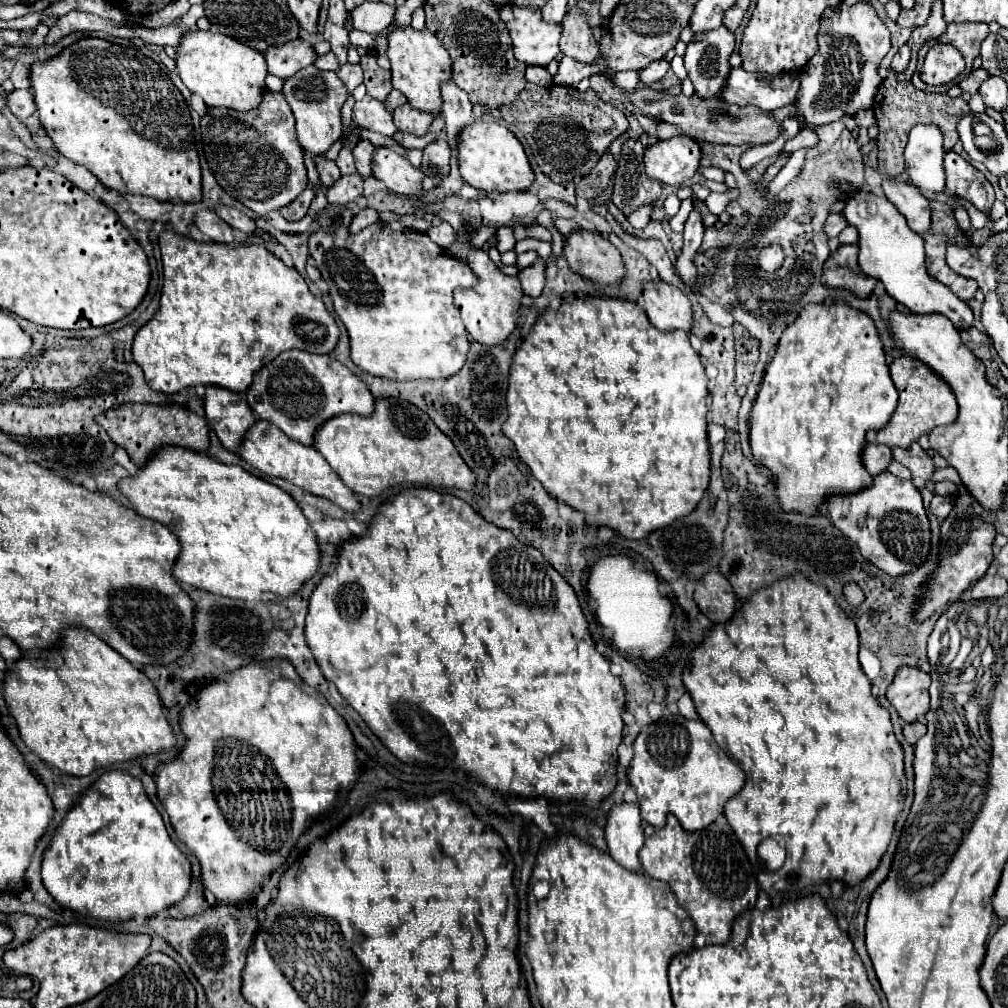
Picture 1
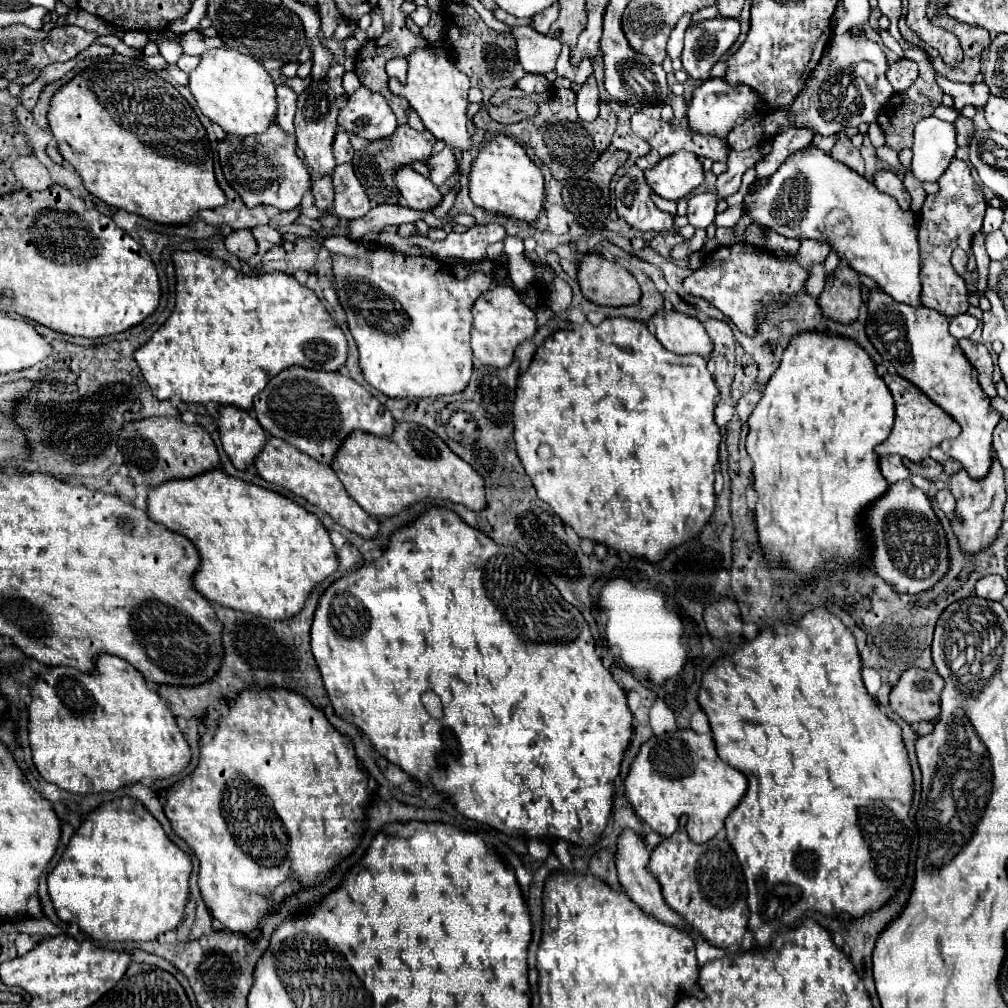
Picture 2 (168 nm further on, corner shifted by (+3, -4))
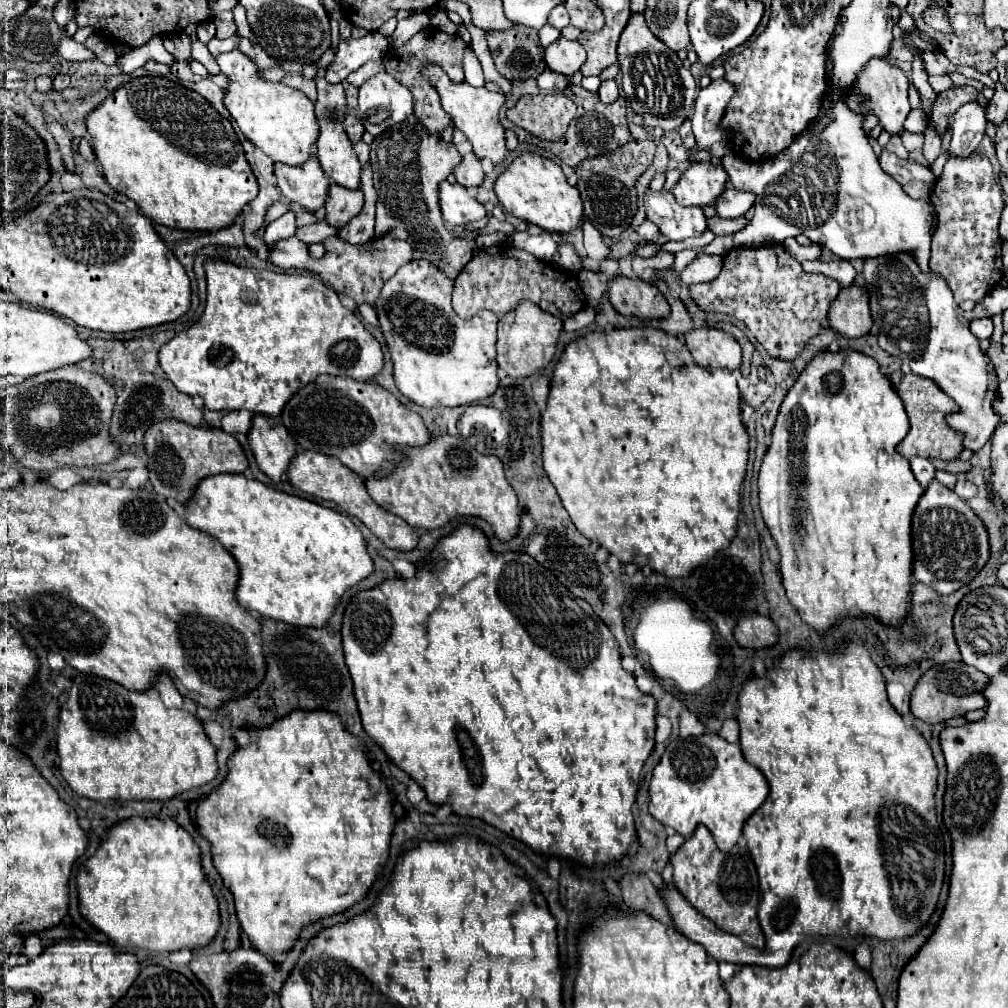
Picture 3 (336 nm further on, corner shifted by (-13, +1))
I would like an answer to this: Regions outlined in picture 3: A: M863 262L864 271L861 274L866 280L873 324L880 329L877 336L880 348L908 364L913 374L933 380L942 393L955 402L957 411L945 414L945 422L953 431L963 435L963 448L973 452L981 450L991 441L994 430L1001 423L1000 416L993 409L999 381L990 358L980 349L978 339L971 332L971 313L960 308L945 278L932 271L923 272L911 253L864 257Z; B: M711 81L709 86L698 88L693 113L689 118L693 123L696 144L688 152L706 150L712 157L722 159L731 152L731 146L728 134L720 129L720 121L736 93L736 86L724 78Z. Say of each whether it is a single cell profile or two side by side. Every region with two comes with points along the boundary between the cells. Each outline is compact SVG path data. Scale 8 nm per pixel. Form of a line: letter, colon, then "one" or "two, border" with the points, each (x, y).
A: one
B: one

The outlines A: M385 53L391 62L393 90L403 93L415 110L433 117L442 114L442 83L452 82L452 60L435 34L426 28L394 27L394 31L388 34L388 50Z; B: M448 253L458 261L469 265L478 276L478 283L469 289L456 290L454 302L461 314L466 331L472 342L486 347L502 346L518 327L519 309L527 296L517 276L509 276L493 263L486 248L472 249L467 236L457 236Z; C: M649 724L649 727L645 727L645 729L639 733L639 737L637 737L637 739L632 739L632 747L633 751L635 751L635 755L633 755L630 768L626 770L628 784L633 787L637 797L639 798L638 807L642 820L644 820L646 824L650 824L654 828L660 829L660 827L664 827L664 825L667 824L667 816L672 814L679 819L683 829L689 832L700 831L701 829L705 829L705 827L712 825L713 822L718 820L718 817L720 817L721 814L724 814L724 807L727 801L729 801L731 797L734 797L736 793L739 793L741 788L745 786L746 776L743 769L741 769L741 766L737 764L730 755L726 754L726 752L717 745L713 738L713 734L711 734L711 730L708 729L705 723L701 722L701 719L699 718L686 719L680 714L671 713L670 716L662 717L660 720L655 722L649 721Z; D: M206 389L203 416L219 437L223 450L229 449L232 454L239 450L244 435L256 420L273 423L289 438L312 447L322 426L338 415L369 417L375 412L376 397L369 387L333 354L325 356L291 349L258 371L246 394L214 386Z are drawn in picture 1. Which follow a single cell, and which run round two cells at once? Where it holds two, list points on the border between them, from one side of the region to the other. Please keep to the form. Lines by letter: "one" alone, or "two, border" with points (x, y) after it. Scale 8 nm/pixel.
A: one
B: one
C: one
D: two, border (246, 394), (246, 403), (256, 419)

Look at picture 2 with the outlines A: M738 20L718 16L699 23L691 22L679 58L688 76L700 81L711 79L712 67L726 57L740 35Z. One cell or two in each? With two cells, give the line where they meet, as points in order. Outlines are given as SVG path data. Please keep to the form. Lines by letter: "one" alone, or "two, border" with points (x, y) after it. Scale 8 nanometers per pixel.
A: one

